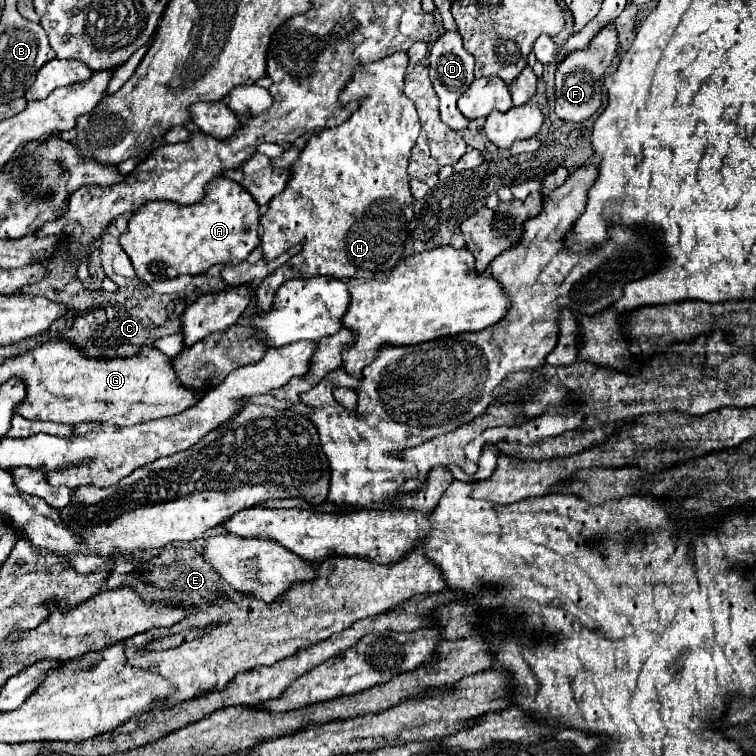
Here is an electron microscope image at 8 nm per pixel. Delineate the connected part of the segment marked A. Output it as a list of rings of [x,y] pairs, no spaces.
[[[219,176],[211,182],[209,192],[199,204],[179,206],[173,202],[149,202],[129,218],[129,228],[121,234],[121,246],[131,258],[135,274],[151,284],[153,280],[169,280],[181,274],[201,274],[213,264],[239,264],[247,260],[253,248],[259,246],[259,204],[241,188],[241,184]]]

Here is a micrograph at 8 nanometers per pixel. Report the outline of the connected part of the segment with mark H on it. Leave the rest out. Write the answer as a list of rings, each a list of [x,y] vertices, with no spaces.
[[[405,52],[391,54],[367,66],[357,66],[351,82],[345,88],[345,94],[341,94],[341,102],[347,104],[351,100],[361,100],[361,106],[339,128],[321,132],[307,142],[307,148],[297,160],[297,172],[291,168],[293,176],[287,188],[269,202],[269,210],[261,216],[263,258],[277,258],[291,246],[303,244],[297,256],[301,278],[331,274],[335,278],[357,276],[369,280],[391,272],[397,266],[397,262],[403,258],[407,224],[413,220],[413,196],[409,192],[407,162],[421,130],[417,110],[403,94],[405,70]]]

